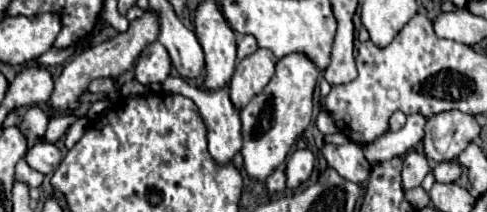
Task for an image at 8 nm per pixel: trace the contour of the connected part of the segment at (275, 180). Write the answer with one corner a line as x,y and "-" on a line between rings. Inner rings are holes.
275,170
267,180
265,180
265,188
269,192
281,192
285,190
285,172
283,170

